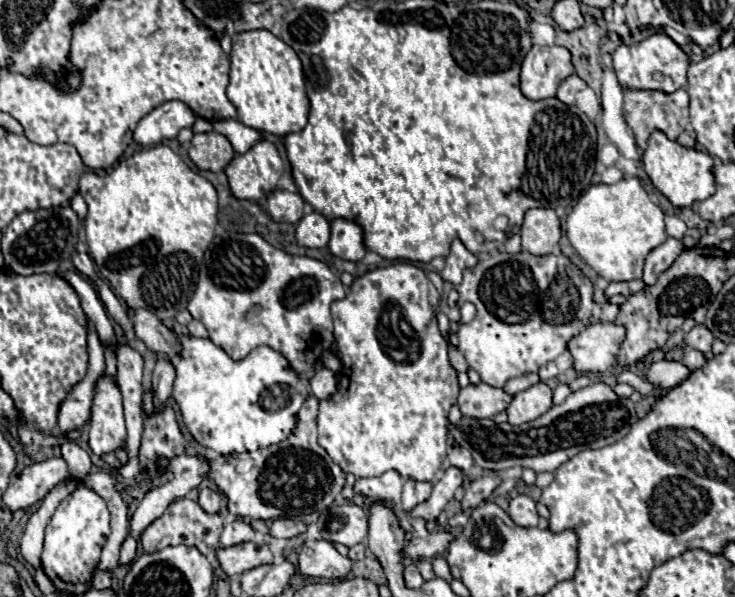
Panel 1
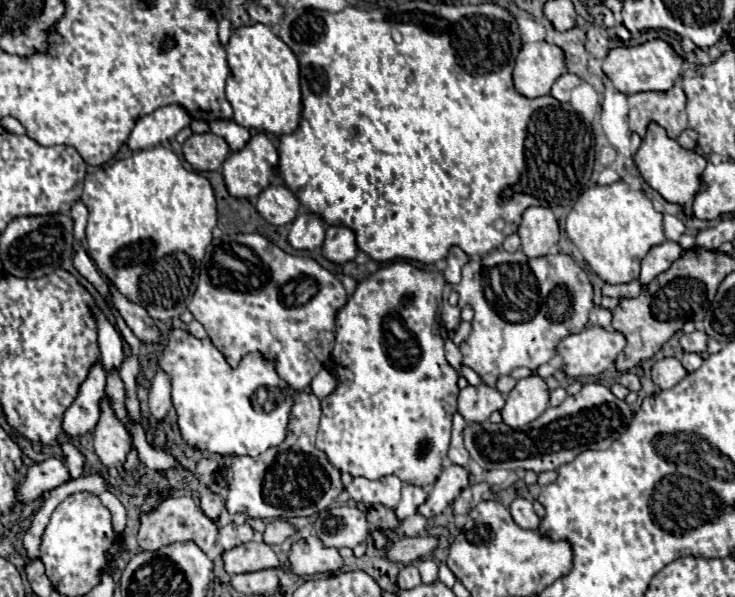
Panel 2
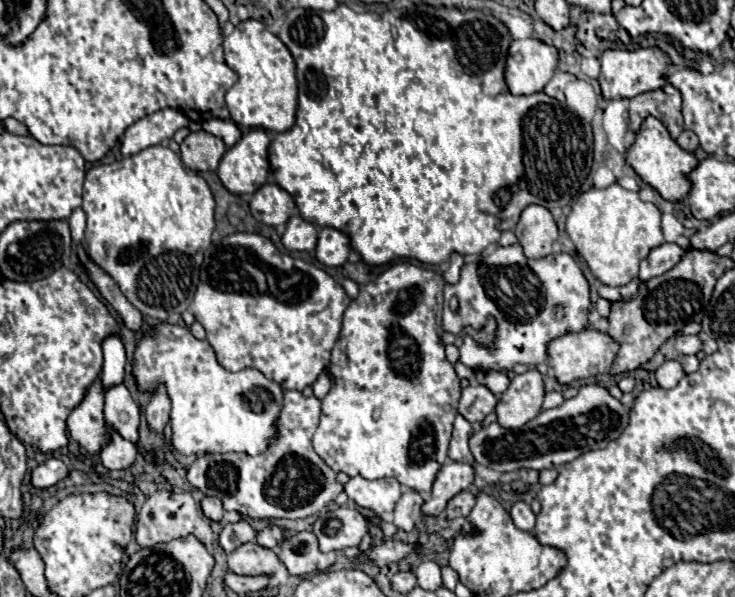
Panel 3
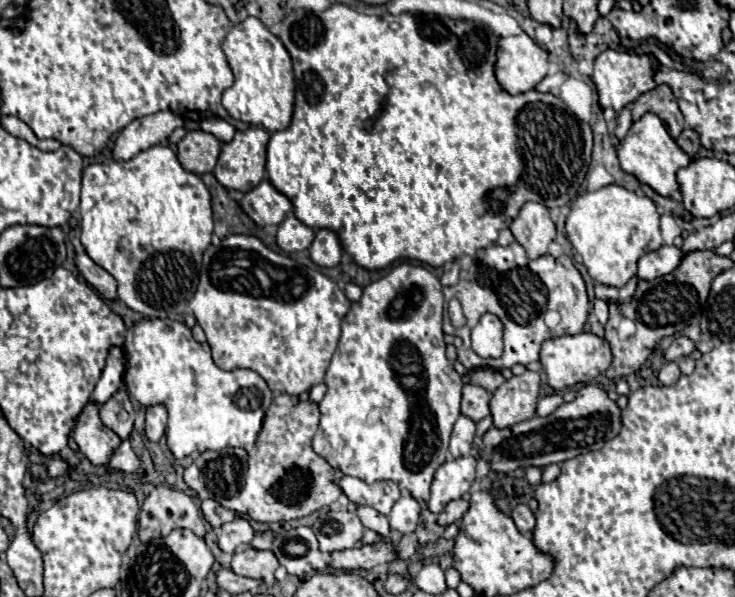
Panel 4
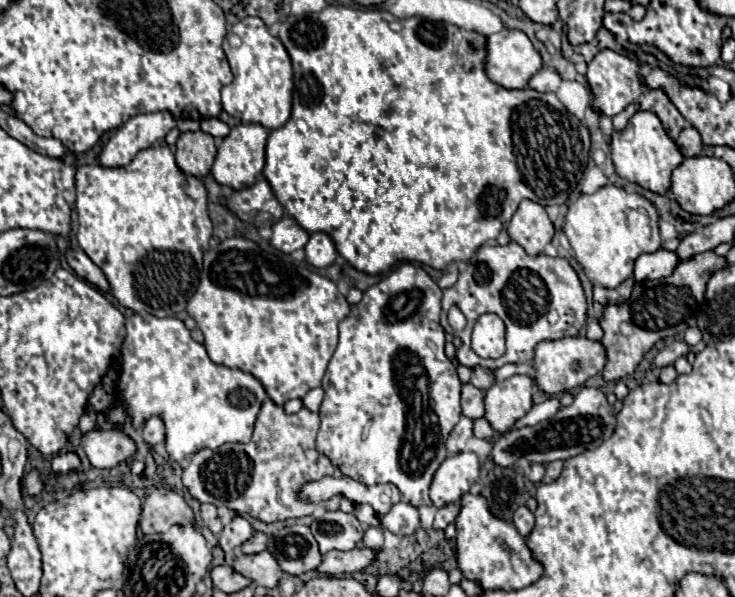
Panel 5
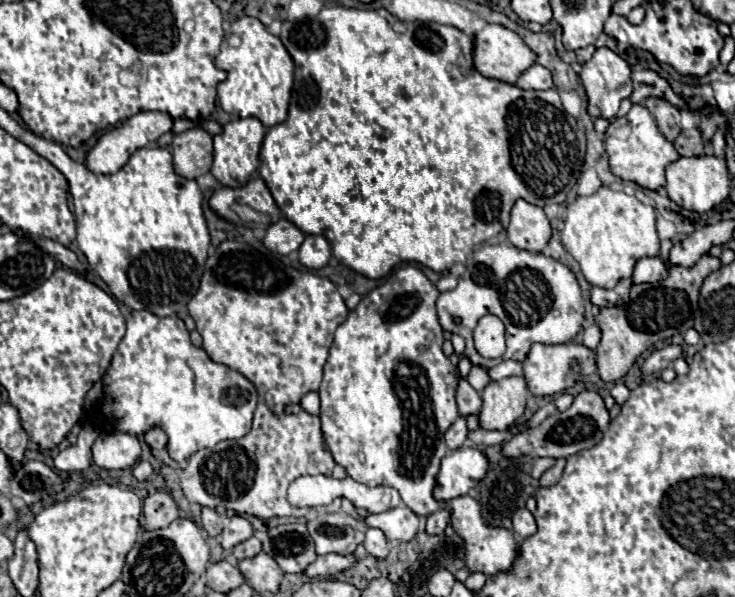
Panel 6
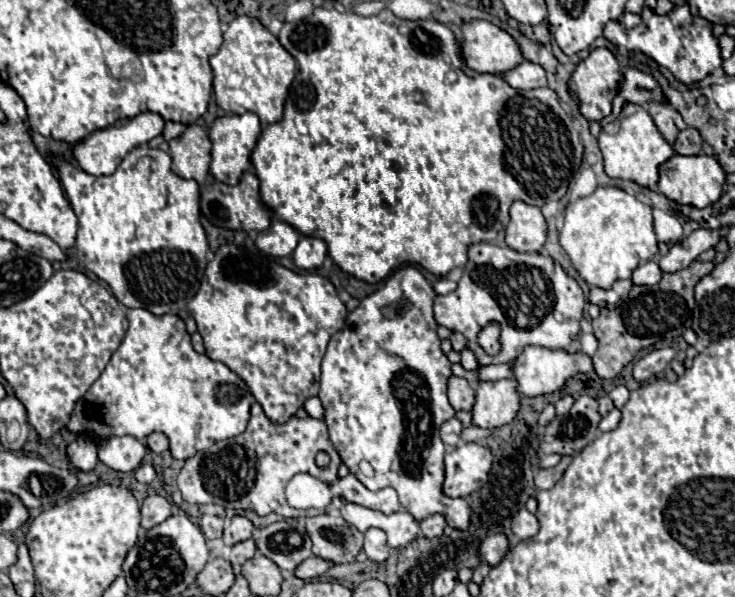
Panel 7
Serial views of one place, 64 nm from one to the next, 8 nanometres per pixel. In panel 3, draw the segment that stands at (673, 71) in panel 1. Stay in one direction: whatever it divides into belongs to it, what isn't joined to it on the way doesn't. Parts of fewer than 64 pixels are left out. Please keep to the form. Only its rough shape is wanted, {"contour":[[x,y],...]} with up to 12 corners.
{"contour":[[656,46],[606,50],[604,98],[660,90],[668,58]]}

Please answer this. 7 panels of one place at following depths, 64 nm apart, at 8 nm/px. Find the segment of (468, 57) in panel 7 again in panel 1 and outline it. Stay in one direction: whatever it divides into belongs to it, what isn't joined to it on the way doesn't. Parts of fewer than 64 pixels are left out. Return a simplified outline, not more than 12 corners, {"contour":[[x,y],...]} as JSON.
{"contour":[[532,46],[520,90],[530,100],[552,98],[574,74],[562,46]]}

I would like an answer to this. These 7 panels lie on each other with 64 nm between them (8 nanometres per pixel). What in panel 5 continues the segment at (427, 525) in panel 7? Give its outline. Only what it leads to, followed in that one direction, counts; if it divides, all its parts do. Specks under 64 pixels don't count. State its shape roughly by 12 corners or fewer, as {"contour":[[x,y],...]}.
{"contour":[[446,504],[436,512],[434,528],[444,530],[458,518],[460,504]]}

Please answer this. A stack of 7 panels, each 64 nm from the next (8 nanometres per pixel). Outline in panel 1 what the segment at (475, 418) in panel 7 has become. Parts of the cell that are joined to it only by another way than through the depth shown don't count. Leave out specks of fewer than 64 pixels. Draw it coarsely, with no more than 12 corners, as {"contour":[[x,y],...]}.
{"contour":[[544,382],[514,396],[508,422],[532,422],[554,406]]}

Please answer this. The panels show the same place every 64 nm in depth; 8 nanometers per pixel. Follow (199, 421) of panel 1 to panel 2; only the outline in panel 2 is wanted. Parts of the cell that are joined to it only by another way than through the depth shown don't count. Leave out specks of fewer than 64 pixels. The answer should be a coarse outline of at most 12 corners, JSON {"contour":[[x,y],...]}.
{"contour":[[172,330],[190,446],[256,456],[286,438],[294,388],[262,352],[232,368]]}

